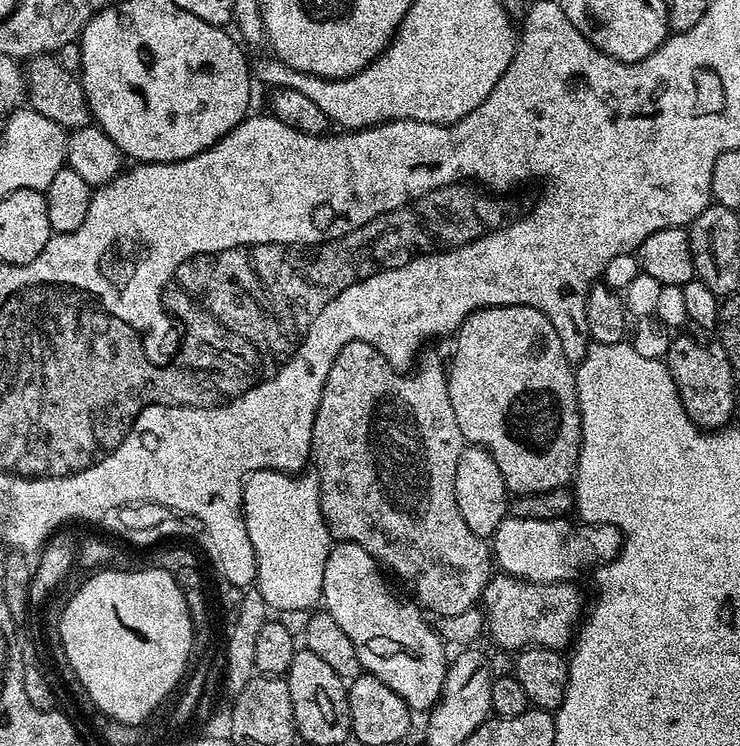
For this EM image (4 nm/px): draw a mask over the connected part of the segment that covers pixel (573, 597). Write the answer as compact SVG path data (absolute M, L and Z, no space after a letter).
M493 575L484 588L482 611L486 617L486 628L492 632L492 640L500 648L523 650L525 648L555 648L564 650L573 643L586 608L586 600L580 597L575 583L561 582L559 584L535 584L529 580L520 580L517 576Z

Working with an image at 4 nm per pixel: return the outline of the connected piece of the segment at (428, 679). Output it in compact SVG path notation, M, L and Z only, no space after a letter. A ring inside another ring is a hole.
M333 543L326 558L322 604L334 622L342 626L346 638L354 642L361 669L386 682L390 690L408 703L413 713L424 714L440 698L450 656L444 653L446 645L429 617L415 603L399 600L383 575L381 565L366 554L362 546Z

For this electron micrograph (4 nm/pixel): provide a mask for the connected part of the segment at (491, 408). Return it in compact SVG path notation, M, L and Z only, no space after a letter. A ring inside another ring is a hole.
M507 304L507 305L506 305L506 306L494 306L494 307L493 307L493 308L478 308L478 309L476 309L476 311L474 311L474 312L472 312L472 313L471 313L471 314L469 314L469 316L468 316L468 317L467 317L467 318L465 318L465 320L464 320L464 321L463 321L463 322L462 322L462 326L461 326L461 327L460 327L460 328L459 328L459 330L457 330L457 331L456 331L456 333L455 333L455 334L454 334L454 341L455 341L455 340L456 340L456 349L454 349L454 350L453 350L453 352L452 352L452 365L451 365L451 364L450 364L450 363L449 363L449 364L448 364L448 365L447 365L447 368L446 368L446 375L447 375L447 378L448 378L448 389L449 389L449 390L450 390L450 406L454 406L454 418L458 418L458 430L462 430L462 434L463 434L463 435L464 435L464 438L465 438L465 441L467 441L467 443L468 443L468 444L469 444L469 445L472 445L472 446L479 446L479 447L481 447L481 448L484 448L484 449L485 449L485 450L486 450L486 451L488 451L488 452L489 452L489 454L490 454L490 455L491 455L491 456L492 456L492 457L493 457L493 458L494 458L494 462L498 462L498 470L502 470L502 478L503 478L503 479L504 479L504 481L505 481L505 482L506 482L506 486L507 486L507 487L508 487L508 491L509 491L509 493L512 493L512 494L515 494L515 495L516 495L516 496L525 496L525 495L526 495L526 494L538 494L538 493L539 493L539 492L545 492L545 491L546 491L546 490L554 490L554 489L555 489L555 488L562 488L562 487L565 487L565 486L568 486L568 485L571 485L571 484L572 484L572 483L573 483L573 480L574 480L574 477L575 477L575 475L576 475L576 467L577 467L577 466L578 466L578 458L579 458L579 457L580 457L580 439L581 439L581 438L582 438L582 426L581 426L581 425L580 425L580 403L579 403L579 402L578 402L578 394L577 394L577 393L576 393L576 373L575 373L575 371L574 371L574 368L573 368L573 365L571 365L571 364L569 364L569 362L568 362L568 359L567 359L567 358L565 358L565 357L564 357L564 347L563 347L563 346L562 346L562 342L561 342L561 341L560 341L560 339L559 339L559 338L558 338L558 334L557 334L557 333L556 333L556 331L555 331L555 330L554 330L554 326L553 326L553 325L552 325L552 324L551 324L551 323L550 323L550 322L549 322L549 320L548 320L548 319L547 319L547 318L546 318L546 314L542 314L542 313L541 313L541 312L539 312L539 311L538 311L538 310L534 310L534 309L533 309L533 308L531 308L531 307L530 307L530 306L522 306L522 305L521 305L521 304ZM531 348L536 348L536 353L534 353L534 354L533 354L533 356L524 356L524 355L526 355L526 354L527 354L527 352L528 352L528 351L530 351L530 350L531 350Z

